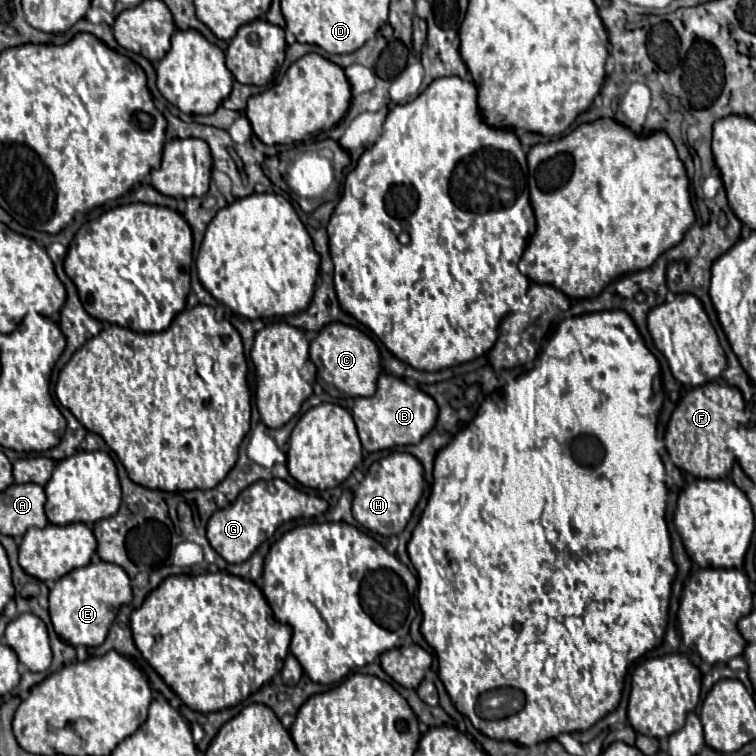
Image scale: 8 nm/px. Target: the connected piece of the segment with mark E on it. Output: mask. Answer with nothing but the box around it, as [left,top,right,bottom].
[49,561,131,647]

